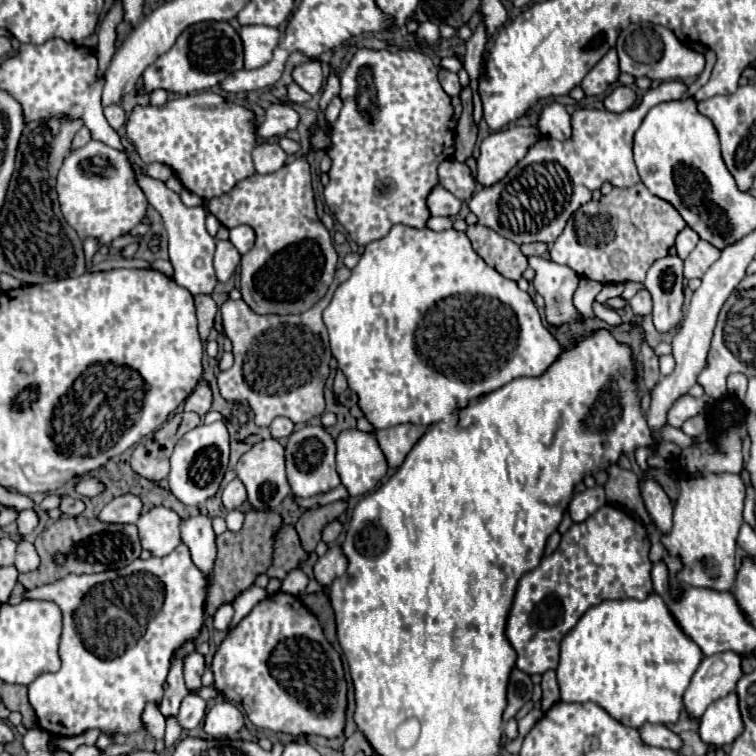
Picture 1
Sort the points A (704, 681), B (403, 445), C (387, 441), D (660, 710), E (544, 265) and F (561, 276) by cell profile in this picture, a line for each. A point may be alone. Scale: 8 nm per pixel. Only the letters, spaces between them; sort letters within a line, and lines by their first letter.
A
B C
D
E F

